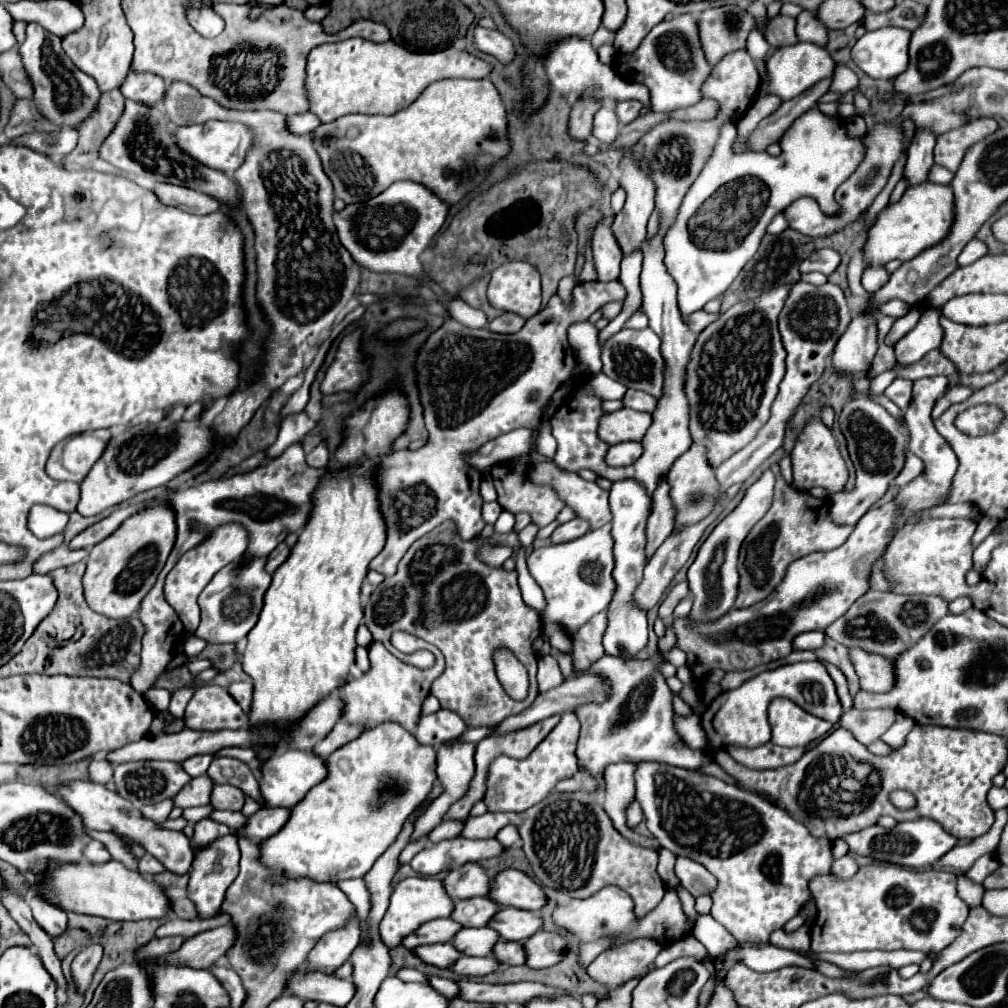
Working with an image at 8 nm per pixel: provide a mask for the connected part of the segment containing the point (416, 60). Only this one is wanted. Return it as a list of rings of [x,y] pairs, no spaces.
[[[344,39],[340,43],[324,43],[310,51],[306,65],[306,99],[310,111],[320,119],[320,123],[336,121],[342,115],[362,113],[362,115],[394,115],[408,107],[430,83],[438,79],[482,79],[490,73],[490,65],[466,51],[444,49],[436,53],[412,53],[394,41],[372,43],[366,39]]]

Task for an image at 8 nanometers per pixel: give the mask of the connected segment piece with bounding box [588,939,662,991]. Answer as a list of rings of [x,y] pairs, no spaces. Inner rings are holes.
[[[652,939],[630,941],[622,947],[614,947],[614,949],[604,951],[602,955],[598,955],[590,963],[588,975],[596,983],[600,983],[608,991],[612,991],[630,979],[644,977],[650,971],[660,949],[662,949],[662,945],[658,945]]]

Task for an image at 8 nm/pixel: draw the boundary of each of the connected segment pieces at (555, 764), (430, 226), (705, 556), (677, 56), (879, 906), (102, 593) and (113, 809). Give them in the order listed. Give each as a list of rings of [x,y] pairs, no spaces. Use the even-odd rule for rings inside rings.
[[[574,713],[562,715],[560,723],[548,733],[548,737],[526,757],[526,759],[512,759],[512,757],[496,757],[490,765],[490,775],[486,781],[486,795],[484,803],[488,811],[506,813],[506,811],[526,811],[540,803],[558,781],[574,777],[578,773],[576,765],[576,743],[578,743],[580,723]]]
[[[398,181],[364,203],[346,205],[342,211],[334,211],[332,217],[340,243],[360,267],[374,273],[400,273],[420,279],[424,271],[418,257],[428,247],[434,233],[444,225],[446,213],[448,205],[432,191],[412,181]]]
[[[764,471],[760,475],[760,479],[746,489],[744,499],[740,501],[740,505],[726,515],[716,527],[714,531],[708,535],[708,539],[702,543],[698,557],[694,559],[694,563],[688,569],[688,581],[690,581],[690,591],[694,595],[694,605],[690,611],[692,619],[698,621],[708,621],[708,619],[716,619],[722,617],[726,611],[732,609],[734,599],[736,599],[736,587],[738,587],[738,551],[742,541],[746,539],[748,531],[752,529],[752,525],[756,521],[760,521],[766,511],[772,505],[772,495],[774,495],[776,478],[772,471]]]
[[[678,15],[672,21],[658,23],[632,53],[618,53],[612,67],[620,77],[646,85],[650,91],[650,105],[658,113],[676,111],[698,103],[700,85],[710,73],[710,65],[700,49],[700,39],[696,33],[696,19],[692,15]]]
[[[876,861],[860,867],[848,881],[832,881],[828,875],[814,877],[810,893],[818,905],[818,915],[810,927],[814,953],[870,949],[938,953],[958,937],[968,917],[968,905],[956,893],[956,875],[948,871],[910,871]]]
[[[168,497],[152,499],[126,519],[110,537],[100,541],[88,559],[84,575],[84,597],[92,611],[110,619],[126,619],[136,613],[142,597],[156,583],[176,541],[176,513]]]
[[[72,781],[60,789],[60,795],[72,809],[76,809],[84,817],[88,829],[112,831],[118,835],[131,837],[146,853],[154,855],[168,871],[176,875],[186,875],[190,871],[192,847],[188,837],[182,831],[170,831],[158,825],[156,821],[146,819],[138,807],[134,807],[128,799],[120,797],[116,791],[108,791],[104,785],[96,785],[92,781]]]

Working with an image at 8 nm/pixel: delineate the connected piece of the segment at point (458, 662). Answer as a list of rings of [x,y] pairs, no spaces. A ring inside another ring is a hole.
[[[444,523],[426,533],[408,549],[398,565],[398,573],[372,591],[364,617],[374,639],[382,641],[394,657],[400,657],[400,651],[390,643],[390,627],[408,629],[408,633],[434,643],[446,657],[446,671],[432,683],[430,694],[444,709],[460,713],[468,727],[490,727],[512,713],[520,713],[520,709],[526,709],[538,695],[538,657],[532,645],[542,635],[542,617],[524,603],[516,571],[492,569],[476,559],[478,543],[480,539],[460,541],[452,523]],[[496,649],[512,651],[526,667],[530,677],[526,699],[516,701],[504,691],[494,669]]]

